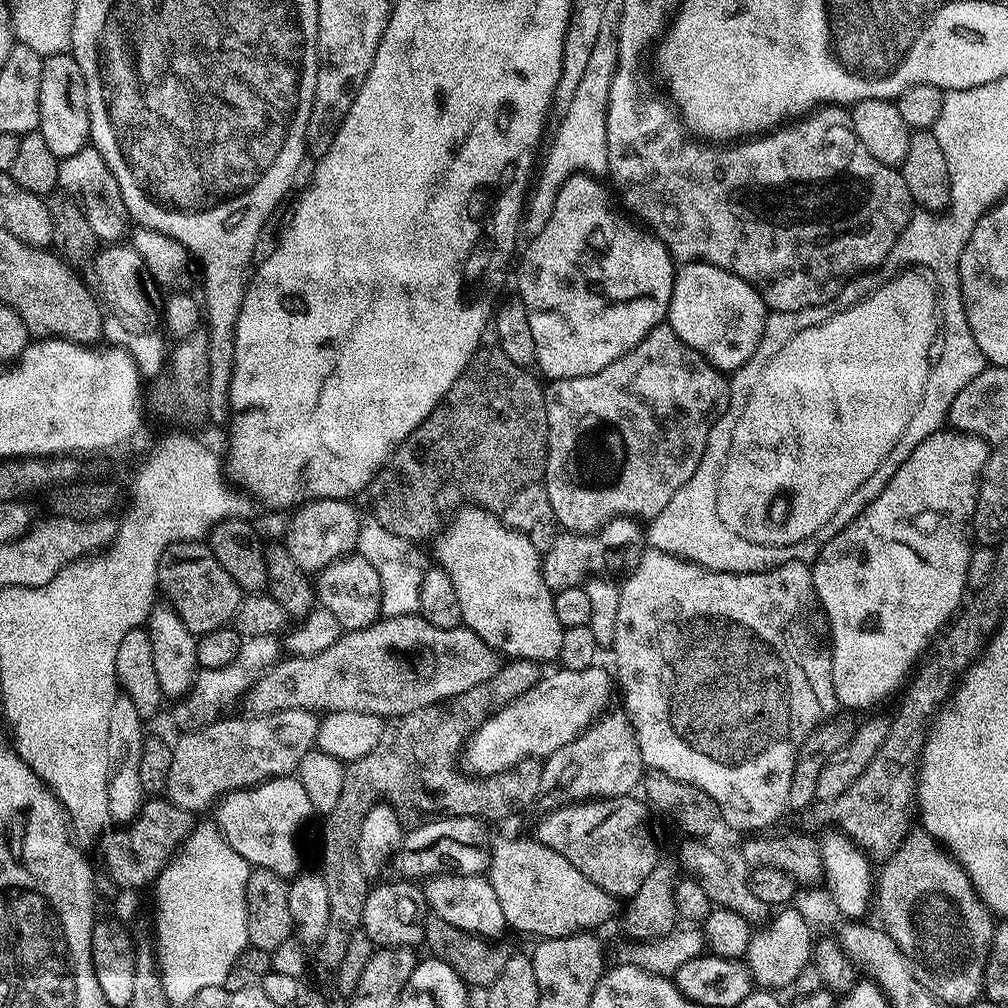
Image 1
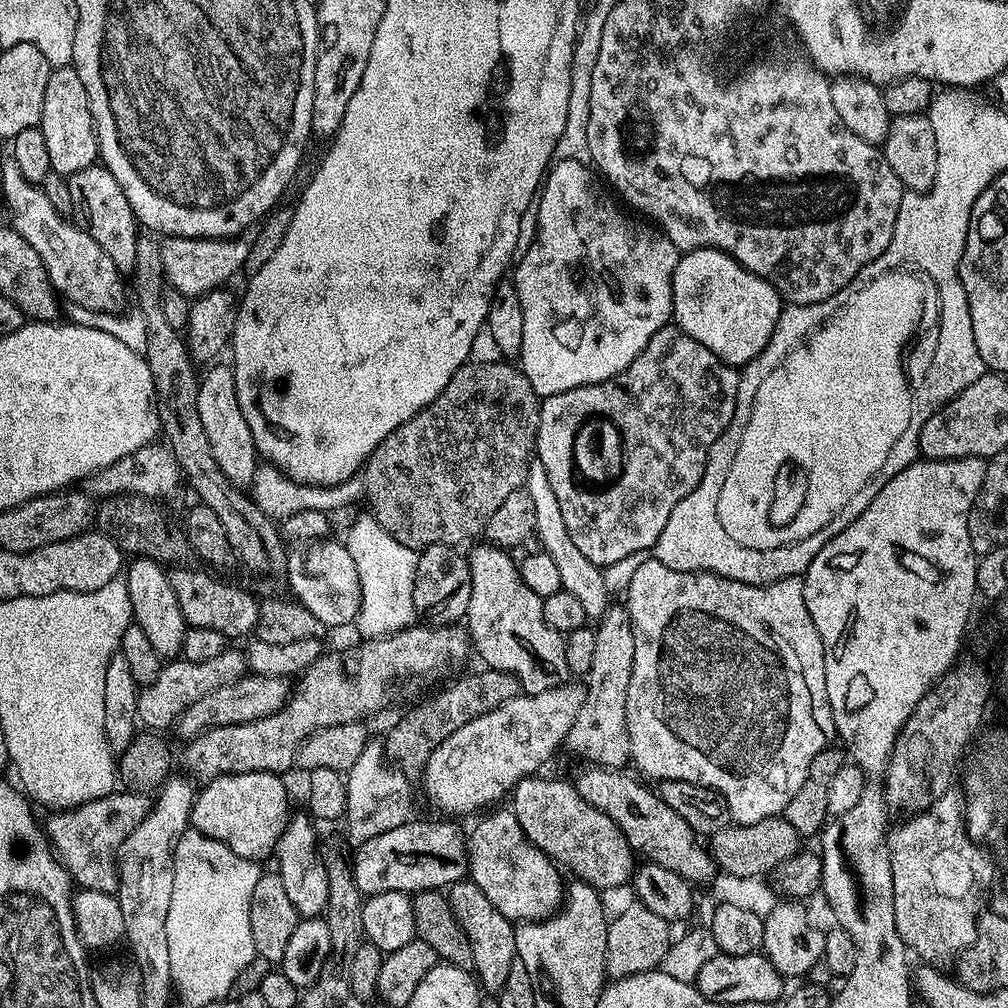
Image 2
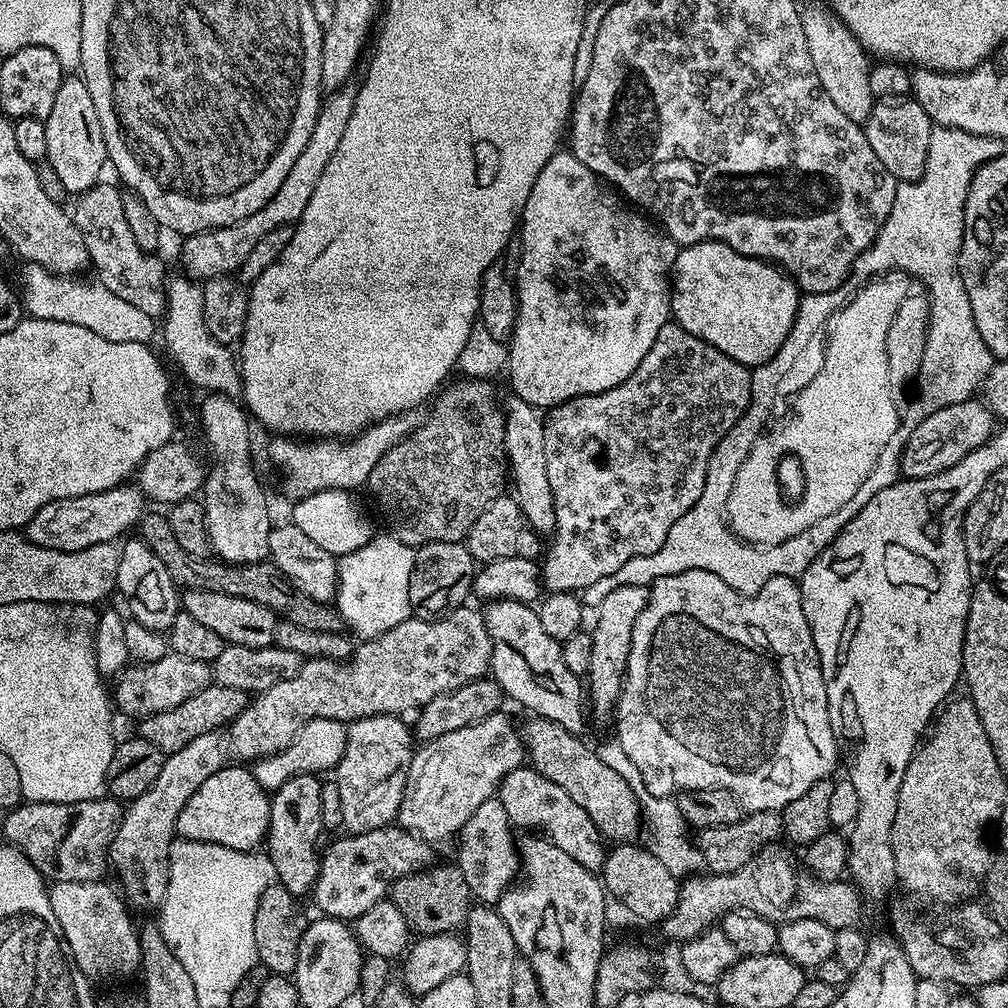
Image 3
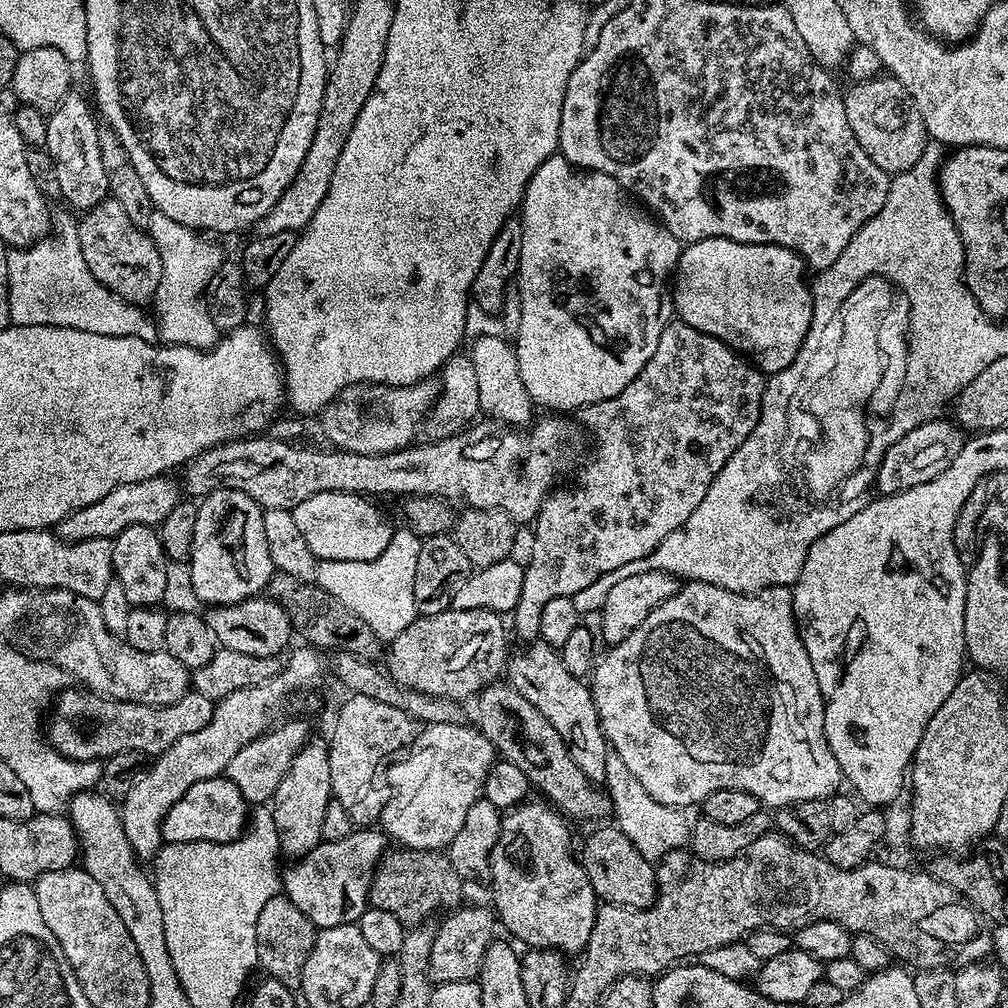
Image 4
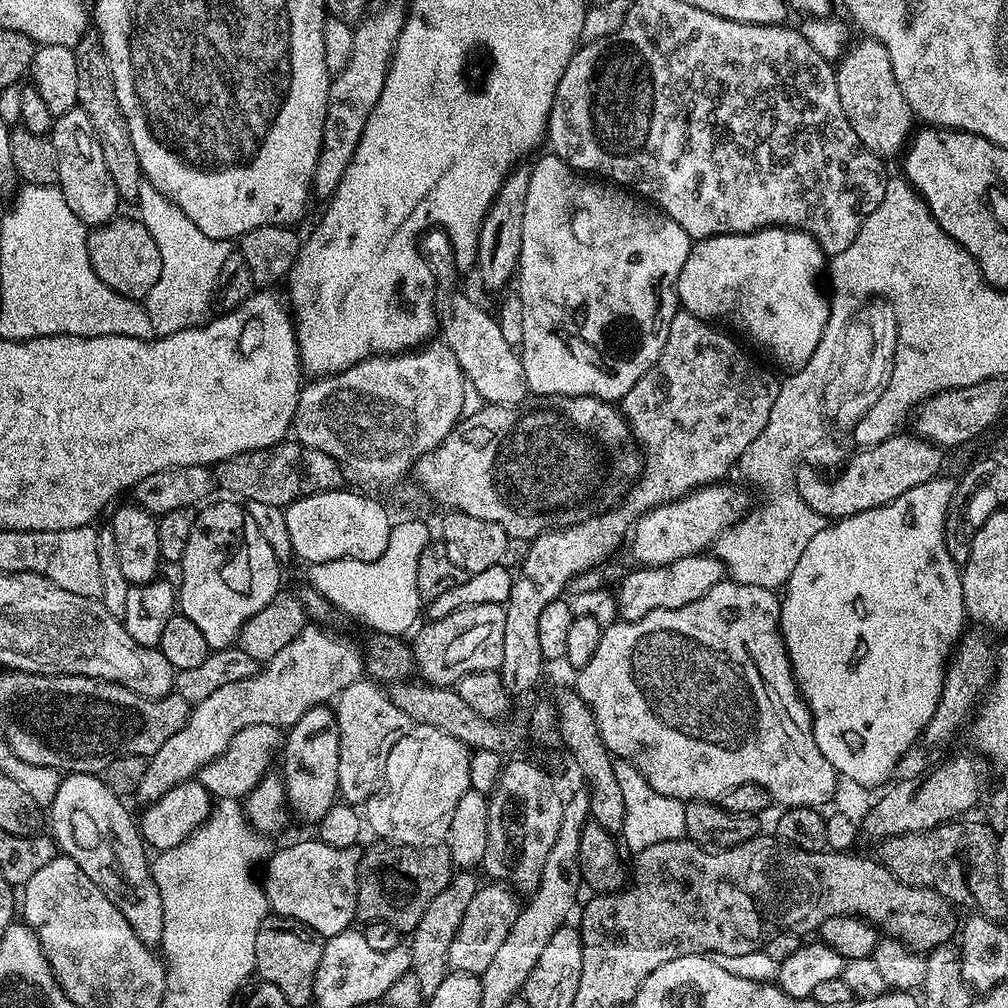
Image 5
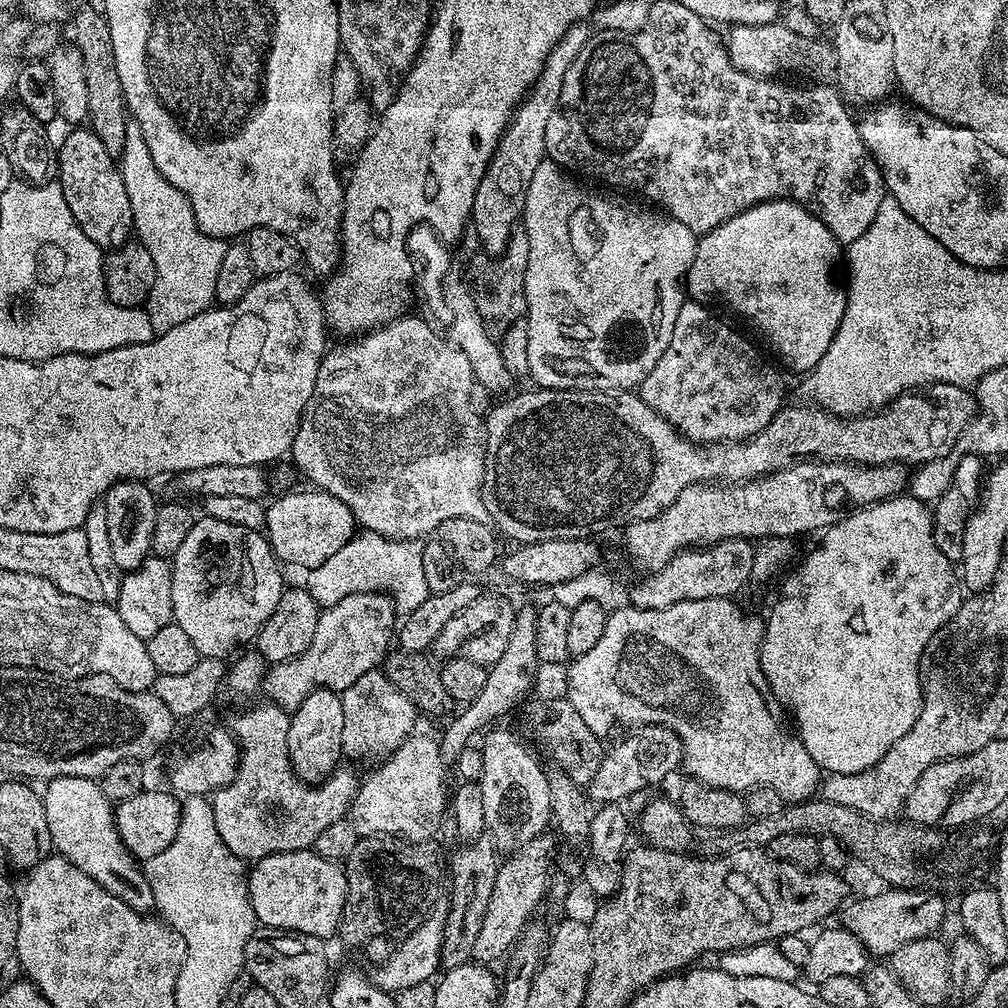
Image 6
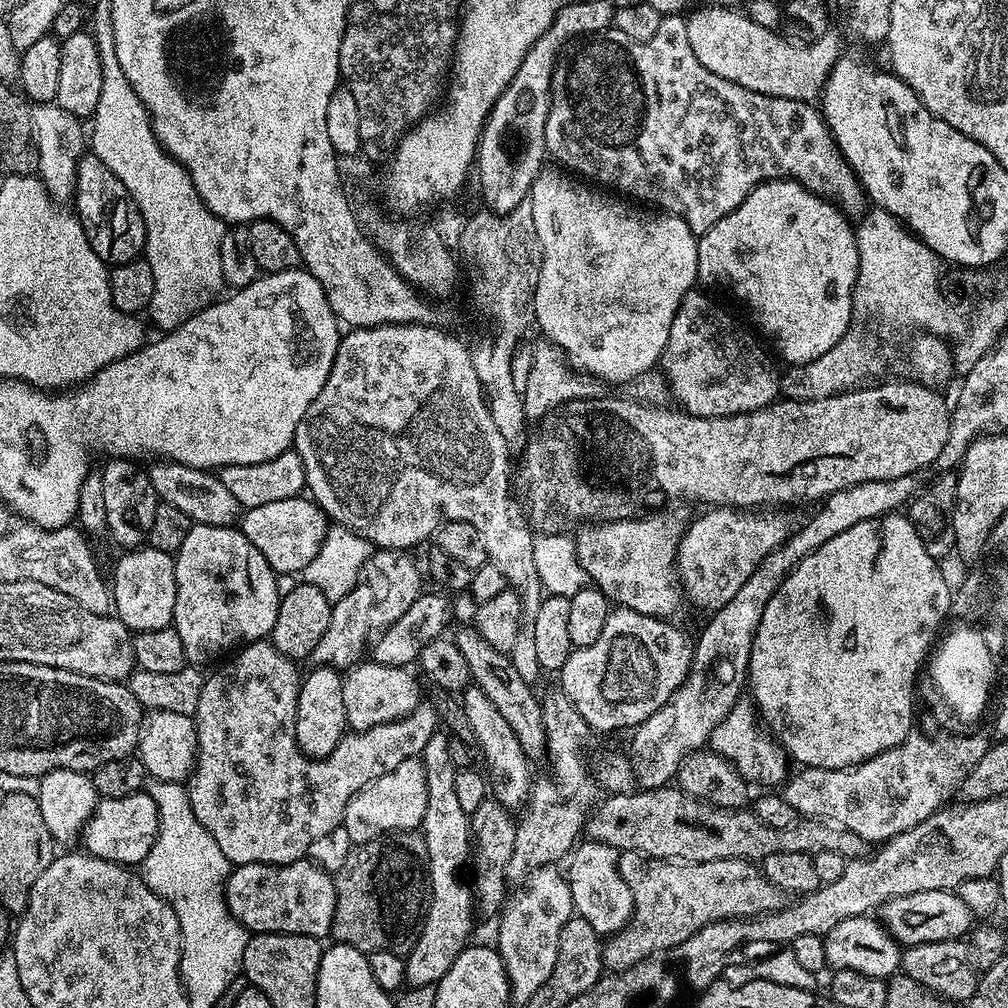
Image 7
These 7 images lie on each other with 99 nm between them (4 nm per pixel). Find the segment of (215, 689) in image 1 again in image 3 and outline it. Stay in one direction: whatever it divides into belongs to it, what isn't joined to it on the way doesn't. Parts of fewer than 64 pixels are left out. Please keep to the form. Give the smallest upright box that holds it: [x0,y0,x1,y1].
[114,654,213,716]

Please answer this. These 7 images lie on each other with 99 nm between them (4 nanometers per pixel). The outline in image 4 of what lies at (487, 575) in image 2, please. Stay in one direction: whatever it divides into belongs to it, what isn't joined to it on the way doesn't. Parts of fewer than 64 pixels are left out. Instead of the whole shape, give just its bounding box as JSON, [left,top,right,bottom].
[506,642,610,786]

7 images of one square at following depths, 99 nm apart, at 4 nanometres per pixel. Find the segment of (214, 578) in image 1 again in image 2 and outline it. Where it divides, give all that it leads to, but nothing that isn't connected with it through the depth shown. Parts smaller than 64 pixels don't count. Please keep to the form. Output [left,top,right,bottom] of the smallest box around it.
[168,566,260,638]

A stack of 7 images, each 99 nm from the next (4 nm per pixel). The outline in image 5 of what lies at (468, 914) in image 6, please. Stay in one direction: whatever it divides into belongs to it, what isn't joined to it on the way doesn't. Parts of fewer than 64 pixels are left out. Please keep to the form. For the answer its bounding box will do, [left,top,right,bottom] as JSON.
[410,870,478,998]

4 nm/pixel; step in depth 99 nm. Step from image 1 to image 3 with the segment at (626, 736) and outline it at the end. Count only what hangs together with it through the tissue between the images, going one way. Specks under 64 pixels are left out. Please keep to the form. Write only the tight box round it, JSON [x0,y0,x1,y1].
[586,584,647,720]

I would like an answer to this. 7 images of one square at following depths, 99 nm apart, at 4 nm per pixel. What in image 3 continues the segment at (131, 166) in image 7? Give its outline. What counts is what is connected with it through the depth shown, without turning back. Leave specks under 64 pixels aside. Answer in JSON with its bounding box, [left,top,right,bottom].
[162,275,242,398]

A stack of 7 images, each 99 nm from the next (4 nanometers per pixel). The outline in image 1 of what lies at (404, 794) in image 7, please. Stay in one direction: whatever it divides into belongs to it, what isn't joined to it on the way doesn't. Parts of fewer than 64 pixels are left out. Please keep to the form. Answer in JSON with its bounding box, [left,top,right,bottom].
[462,667,613,778]

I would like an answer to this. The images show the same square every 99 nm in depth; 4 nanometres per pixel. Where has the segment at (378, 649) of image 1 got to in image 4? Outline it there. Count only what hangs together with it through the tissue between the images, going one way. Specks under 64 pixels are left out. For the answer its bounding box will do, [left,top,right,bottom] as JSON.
[46,688,214,762]

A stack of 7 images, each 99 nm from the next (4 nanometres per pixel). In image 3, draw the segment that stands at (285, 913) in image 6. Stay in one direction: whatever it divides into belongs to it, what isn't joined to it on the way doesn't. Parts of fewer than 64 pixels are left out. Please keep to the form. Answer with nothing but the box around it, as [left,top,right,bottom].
[310,826,432,922]

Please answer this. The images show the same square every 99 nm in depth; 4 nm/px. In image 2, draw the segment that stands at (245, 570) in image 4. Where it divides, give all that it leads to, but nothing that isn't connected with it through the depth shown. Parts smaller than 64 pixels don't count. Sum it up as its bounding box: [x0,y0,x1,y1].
[198,363,258,486]

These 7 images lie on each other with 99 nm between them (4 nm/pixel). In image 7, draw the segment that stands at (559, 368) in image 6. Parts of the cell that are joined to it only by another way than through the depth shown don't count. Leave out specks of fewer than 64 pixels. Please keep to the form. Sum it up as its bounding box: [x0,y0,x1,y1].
[528,166,699,384]

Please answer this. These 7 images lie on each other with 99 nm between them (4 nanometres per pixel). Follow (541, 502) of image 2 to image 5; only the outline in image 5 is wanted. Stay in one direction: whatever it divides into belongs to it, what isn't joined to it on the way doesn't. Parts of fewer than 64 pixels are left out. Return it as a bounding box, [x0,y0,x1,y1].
[438,296,529,404]

